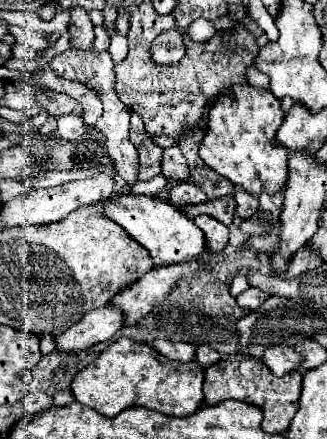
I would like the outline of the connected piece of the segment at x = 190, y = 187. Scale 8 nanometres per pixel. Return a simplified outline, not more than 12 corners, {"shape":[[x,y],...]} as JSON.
{"shape":[[177,183],[171,189],[175,207],[197,205],[207,195],[197,183]]}

